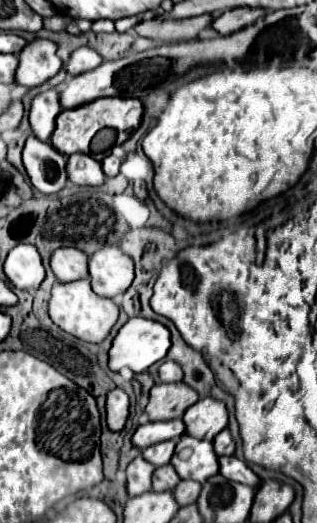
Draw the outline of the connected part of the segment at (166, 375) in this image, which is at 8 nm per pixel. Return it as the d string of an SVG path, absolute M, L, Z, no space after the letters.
M163 361L159 367L159 379L163 383L175 383L175 381L183 381L183 369L179 363L175 361Z

